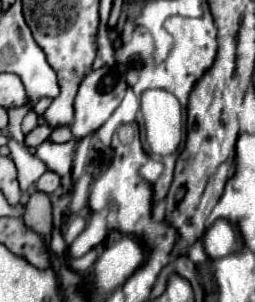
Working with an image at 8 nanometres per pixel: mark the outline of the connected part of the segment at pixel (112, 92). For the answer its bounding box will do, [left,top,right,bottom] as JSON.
[71,64,139,138]

